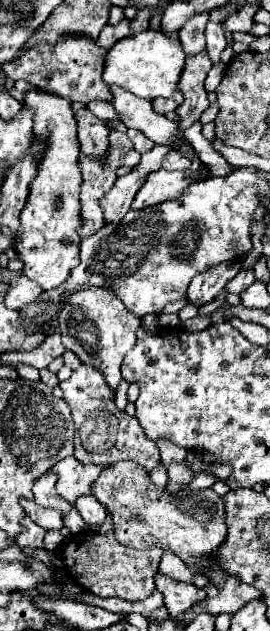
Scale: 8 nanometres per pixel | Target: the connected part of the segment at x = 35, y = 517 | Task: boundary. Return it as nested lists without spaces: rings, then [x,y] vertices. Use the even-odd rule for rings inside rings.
[[[21,500],[21,506],[31,516],[31,520],[35,524],[39,524],[41,528],[45,528],[45,530],[49,530],[49,528],[55,528],[55,530],[63,528],[63,518],[61,518],[61,514],[57,510],[43,508],[43,506],[35,504],[33,500]]]

